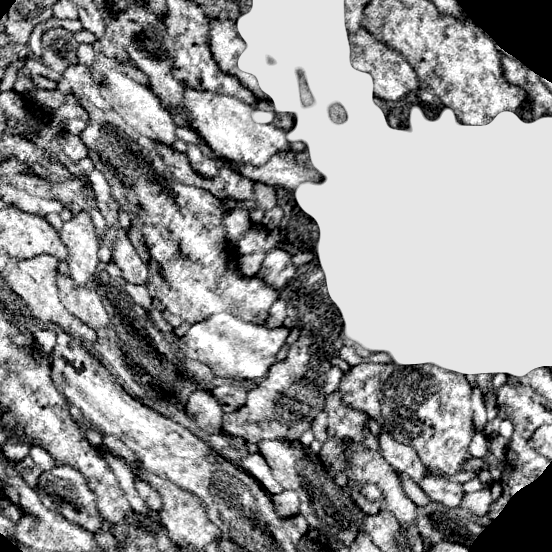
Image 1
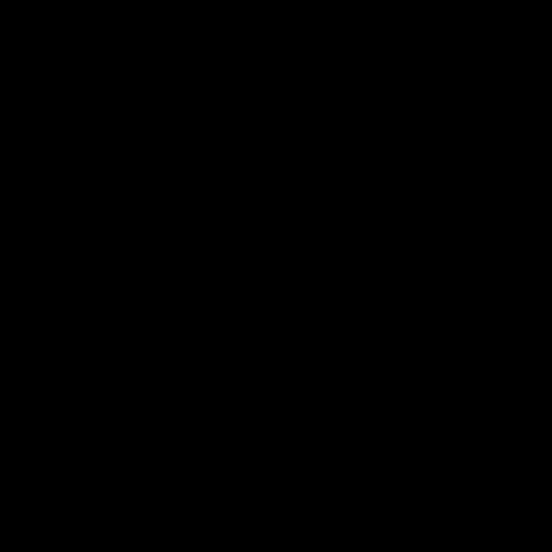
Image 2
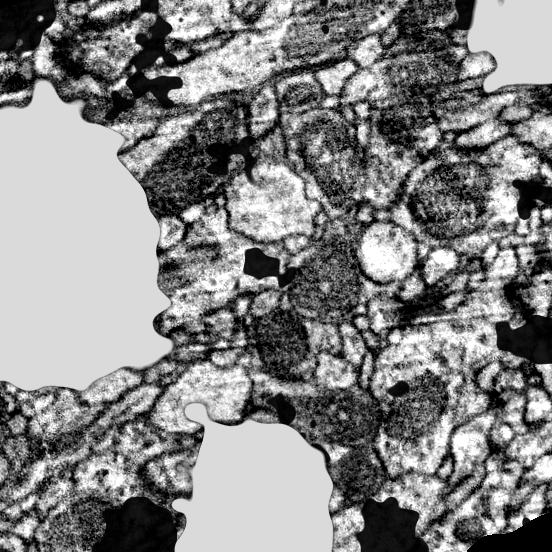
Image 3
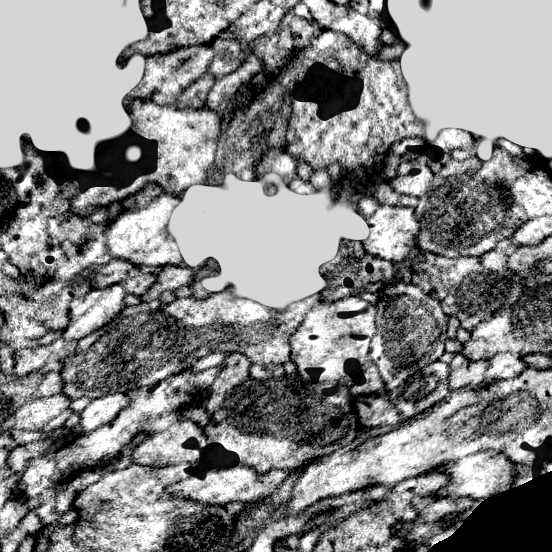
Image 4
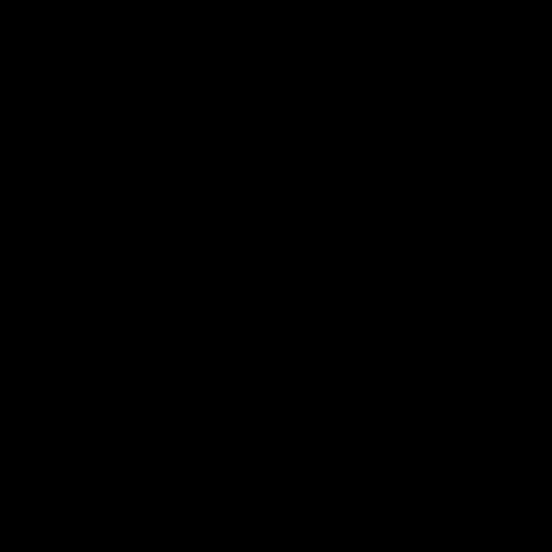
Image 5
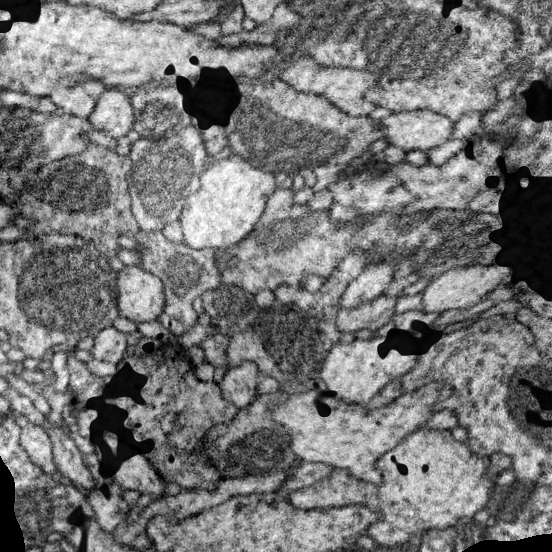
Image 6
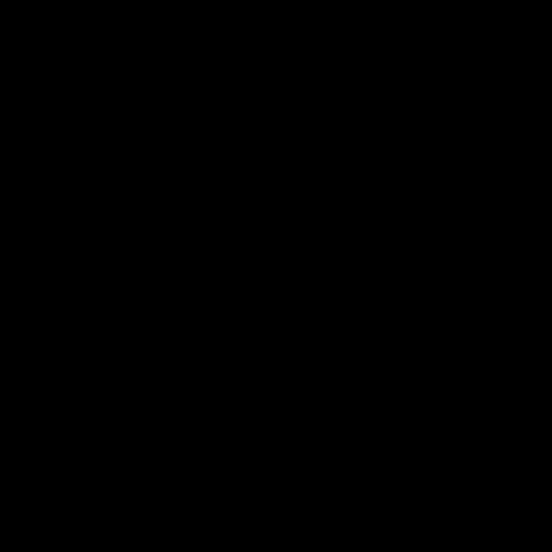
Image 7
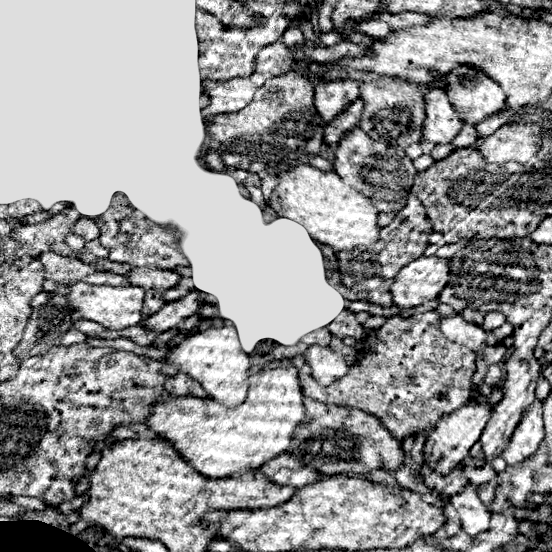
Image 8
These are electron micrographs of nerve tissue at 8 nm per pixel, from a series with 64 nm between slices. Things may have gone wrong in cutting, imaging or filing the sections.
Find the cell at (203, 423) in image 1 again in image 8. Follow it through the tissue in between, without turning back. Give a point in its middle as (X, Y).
(328, 99)

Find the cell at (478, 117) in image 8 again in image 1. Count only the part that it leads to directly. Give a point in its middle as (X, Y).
(287, 504)

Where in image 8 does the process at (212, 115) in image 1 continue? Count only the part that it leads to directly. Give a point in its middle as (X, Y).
(218, 356)

